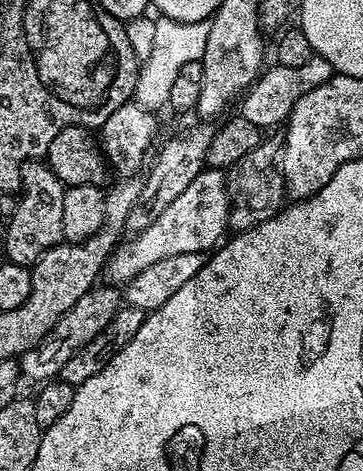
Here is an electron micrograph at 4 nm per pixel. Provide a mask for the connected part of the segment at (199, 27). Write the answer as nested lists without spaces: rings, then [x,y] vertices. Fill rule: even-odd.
[[[162,16],[154,20],[154,41],[152,54],[141,65],[136,82],[136,90],[133,99],[142,108],[159,110],[166,108],[170,102],[172,86],[176,78],[184,70],[184,66],[201,61],[204,54],[204,46],[208,46],[209,23],[205,20],[200,22],[176,22],[172,18]]]

